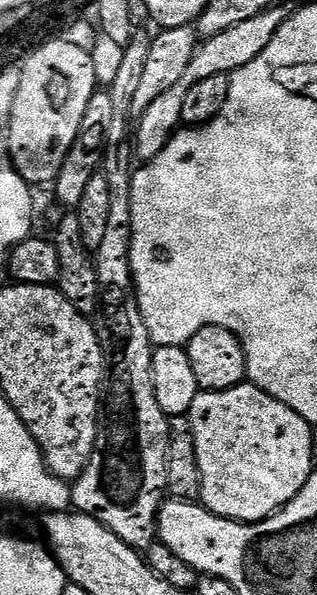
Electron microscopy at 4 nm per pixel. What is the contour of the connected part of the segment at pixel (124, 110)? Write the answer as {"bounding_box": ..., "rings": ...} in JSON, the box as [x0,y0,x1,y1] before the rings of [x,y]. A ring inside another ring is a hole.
{"bounding_box":[71,30,171,550],"rings":[[[143,30],[136,31],[126,44],[121,58],[121,67],[117,78],[109,86],[113,98],[113,119],[107,135],[107,149],[103,152],[102,175],[107,177],[111,197],[109,198],[109,223],[101,246],[93,253],[97,282],[99,283],[99,303],[93,316],[95,333],[103,347],[103,362],[109,379],[105,388],[105,411],[101,416],[99,442],[97,450],[91,456],[82,476],[71,484],[71,502],[78,511],[94,520],[100,520],[117,538],[125,541],[130,548],[146,550],[156,543],[159,510],[165,503],[167,492],[167,447],[171,441],[169,417],[161,410],[157,394],[153,390],[153,345],[151,335],[141,318],[141,306],[135,292],[135,271],[131,268],[131,227],[133,226],[133,206],[131,205],[131,178],[133,167],[133,117],[131,107],[133,97],[141,82],[141,73],[145,70],[145,61],[149,59],[152,37]]]}

